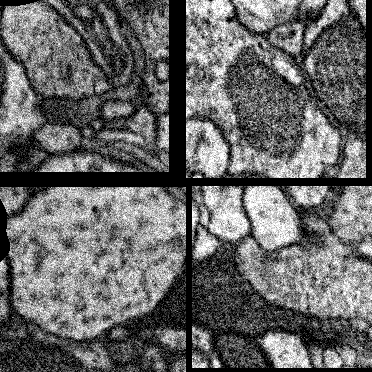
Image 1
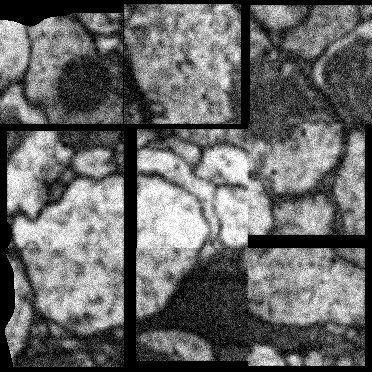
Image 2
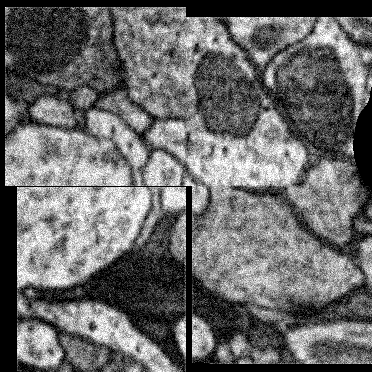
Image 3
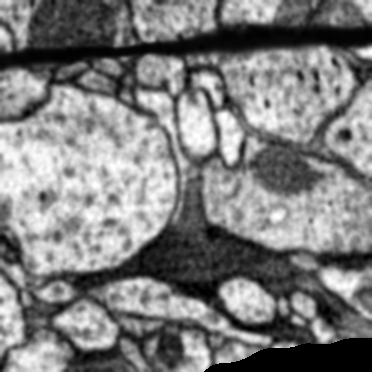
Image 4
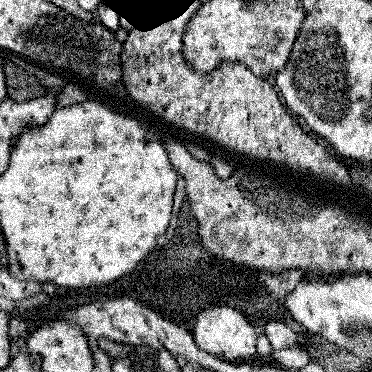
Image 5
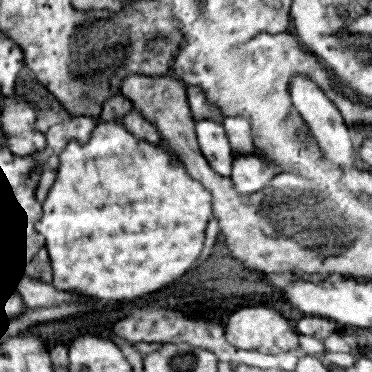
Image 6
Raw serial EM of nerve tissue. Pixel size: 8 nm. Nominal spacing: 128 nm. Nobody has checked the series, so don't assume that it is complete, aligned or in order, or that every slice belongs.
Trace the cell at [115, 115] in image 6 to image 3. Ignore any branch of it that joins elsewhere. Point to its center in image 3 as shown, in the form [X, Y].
[84, 98]

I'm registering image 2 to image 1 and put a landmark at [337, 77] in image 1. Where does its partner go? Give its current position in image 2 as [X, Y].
[348, 90]

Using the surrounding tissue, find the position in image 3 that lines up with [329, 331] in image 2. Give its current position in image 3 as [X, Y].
[262, 318]

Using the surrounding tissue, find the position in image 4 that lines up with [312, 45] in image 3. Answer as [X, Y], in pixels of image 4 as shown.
[339, 11]

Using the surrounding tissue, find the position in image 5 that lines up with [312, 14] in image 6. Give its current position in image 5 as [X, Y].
[283, 59]

